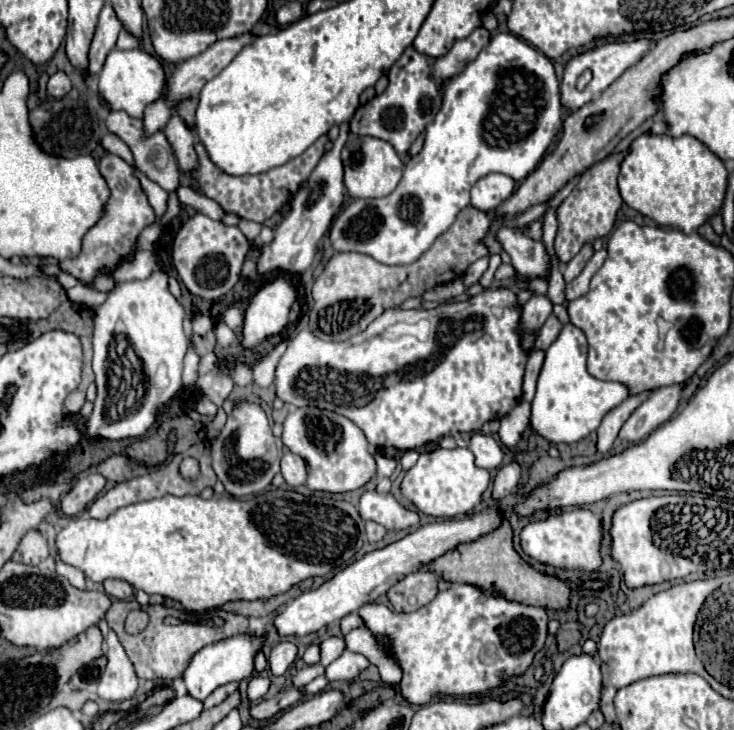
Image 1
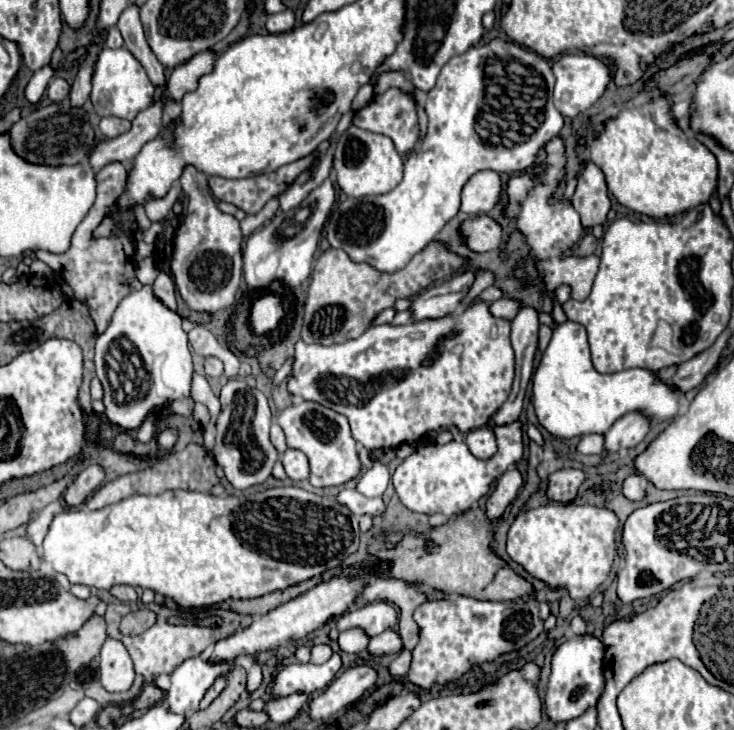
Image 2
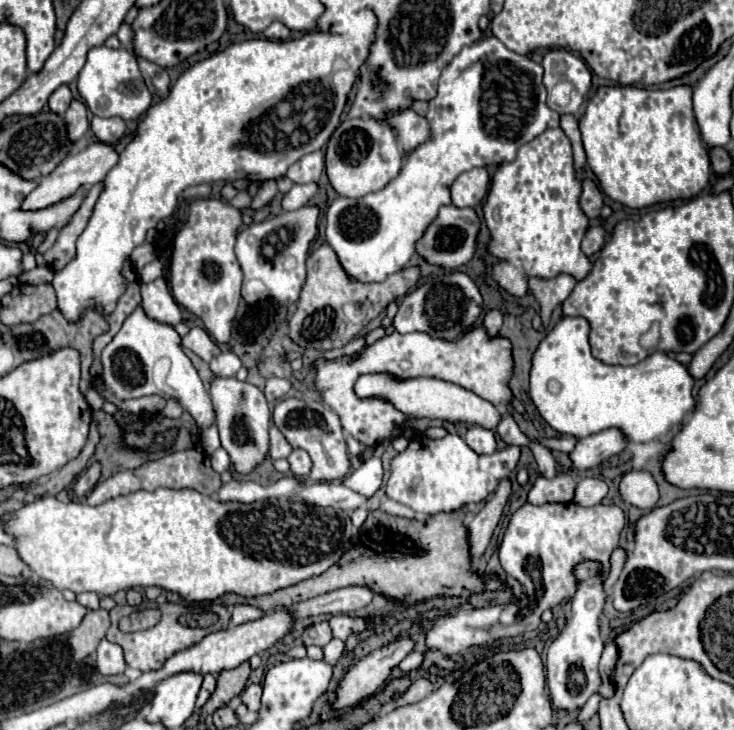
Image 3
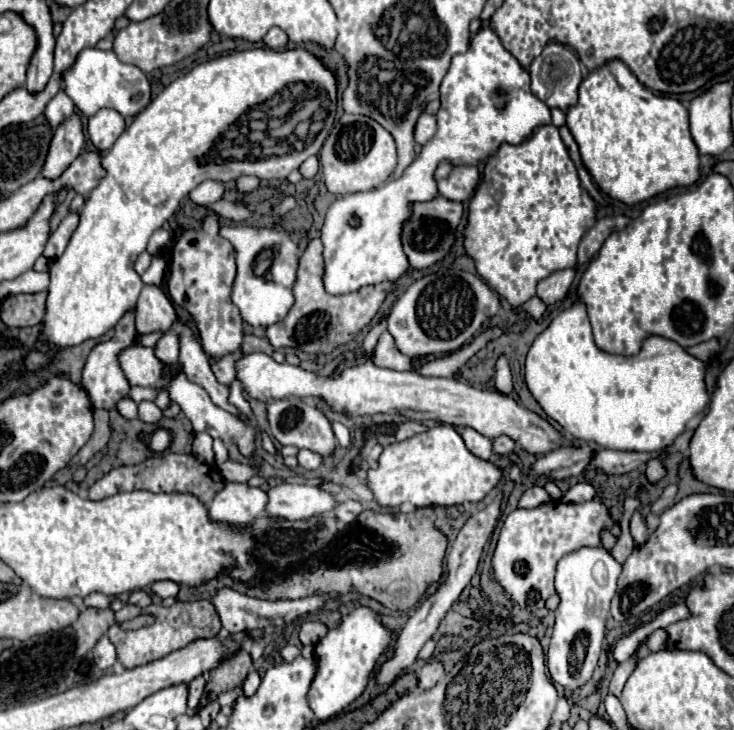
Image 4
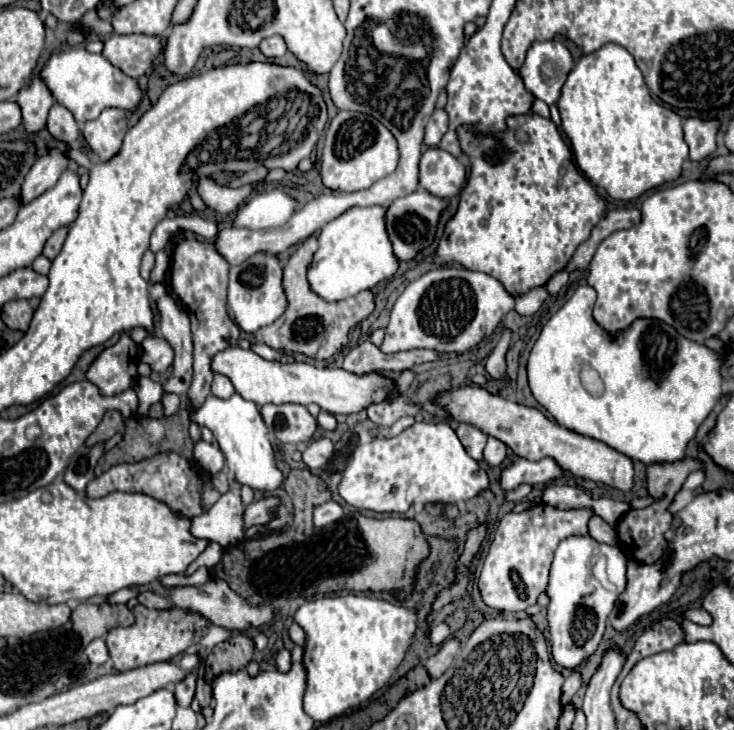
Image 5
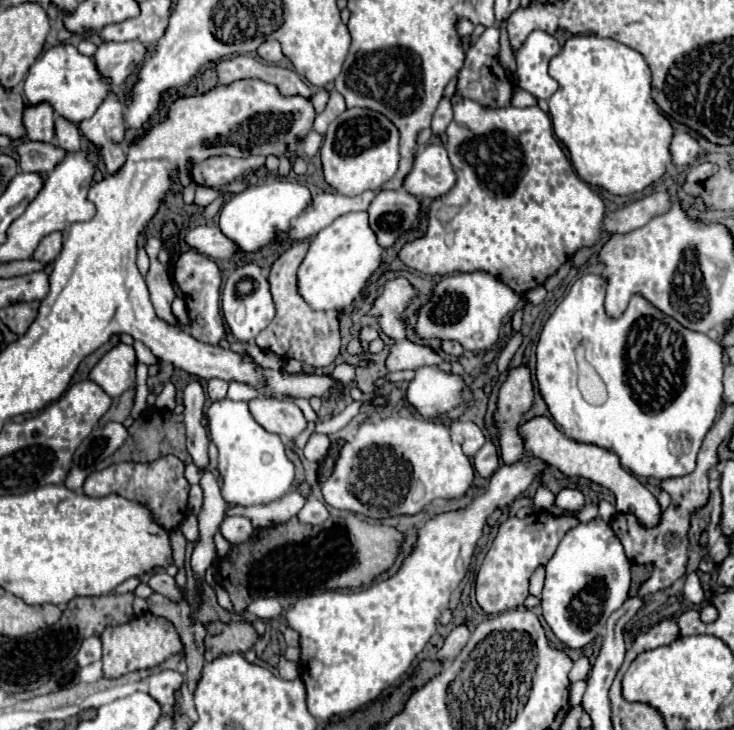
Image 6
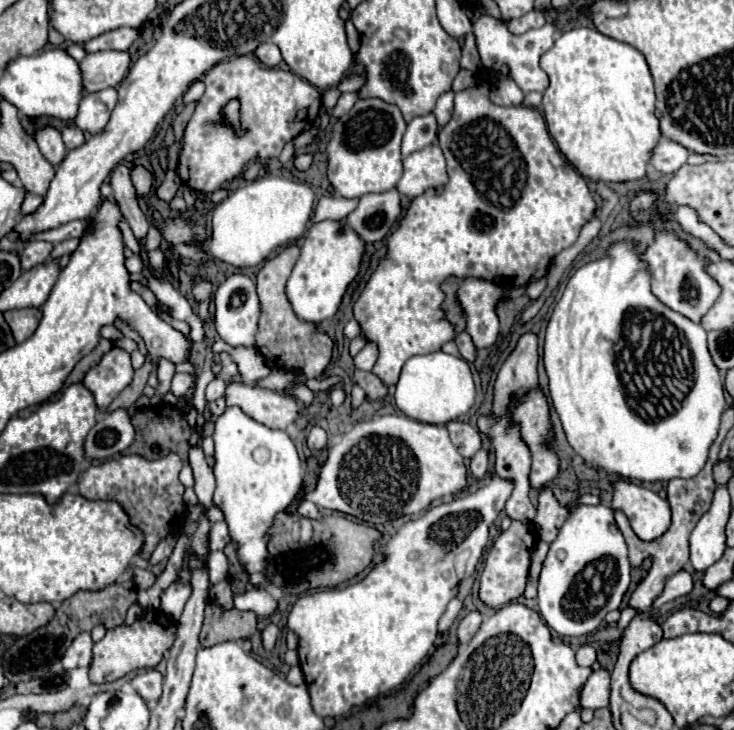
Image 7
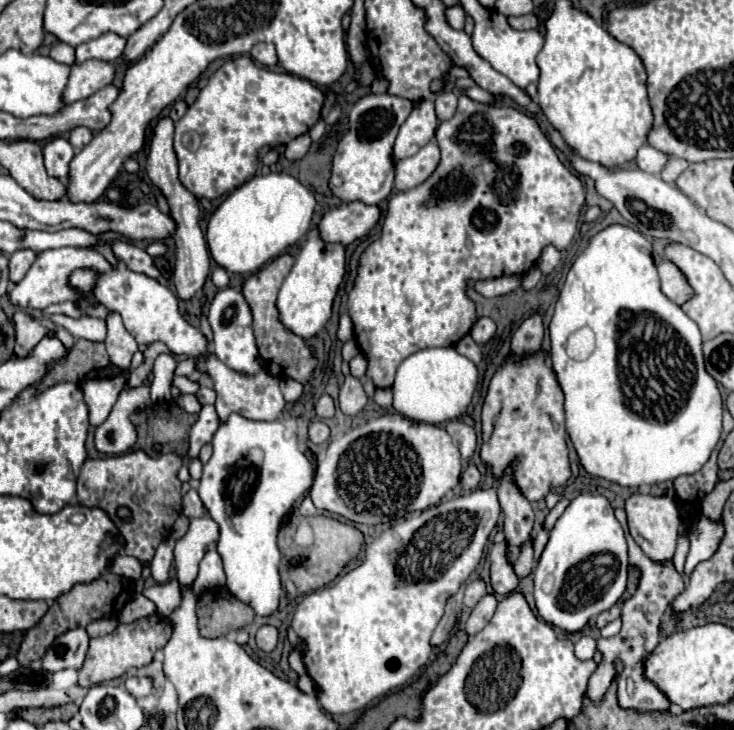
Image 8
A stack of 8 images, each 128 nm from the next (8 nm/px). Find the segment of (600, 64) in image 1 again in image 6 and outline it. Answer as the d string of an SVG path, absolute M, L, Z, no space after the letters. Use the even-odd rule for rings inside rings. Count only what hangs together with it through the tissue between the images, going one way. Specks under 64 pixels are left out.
M534 30L526 42L522 44L522 48L518 52L514 52L516 56L516 86L530 92L536 98L550 98L558 84L556 80L548 74L548 60L552 60L552 56L560 54L560 44L556 42L554 36Z

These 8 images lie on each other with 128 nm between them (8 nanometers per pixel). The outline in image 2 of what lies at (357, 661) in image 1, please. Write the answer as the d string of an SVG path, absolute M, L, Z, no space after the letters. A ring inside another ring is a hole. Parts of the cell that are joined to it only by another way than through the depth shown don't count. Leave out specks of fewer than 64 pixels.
M334 652L334 656L316 666L316 664L292 664L292 666L284 666L278 676L276 676L276 684L274 684L274 696L288 696L292 692L306 692L312 694L314 690L322 690L326 688L332 678L338 674L338 670L342 668L342 658L338 652Z

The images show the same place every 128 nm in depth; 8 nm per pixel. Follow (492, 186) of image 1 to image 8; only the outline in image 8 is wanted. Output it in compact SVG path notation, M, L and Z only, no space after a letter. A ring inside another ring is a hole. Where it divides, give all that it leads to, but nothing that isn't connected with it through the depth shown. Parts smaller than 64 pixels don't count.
M430 140L424 148L420 148L414 156L402 158L396 162L396 190L406 192L420 186L440 164L440 148L436 140Z

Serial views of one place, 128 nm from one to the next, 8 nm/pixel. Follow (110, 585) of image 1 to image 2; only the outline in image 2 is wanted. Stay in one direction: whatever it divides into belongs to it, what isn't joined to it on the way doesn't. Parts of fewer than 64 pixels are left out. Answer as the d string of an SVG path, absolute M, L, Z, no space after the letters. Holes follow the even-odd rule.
M112 586L110 594L120 602L136 602L136 590L132 586Z

